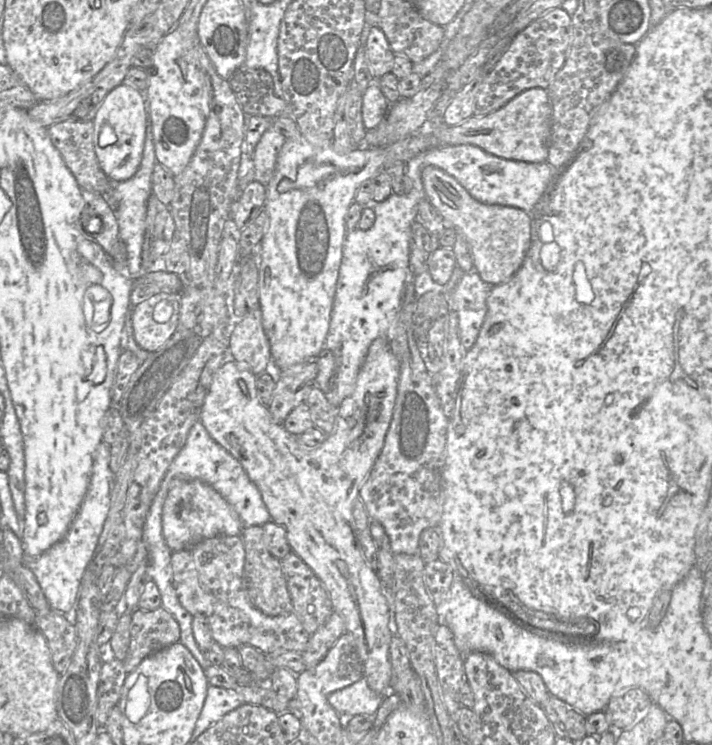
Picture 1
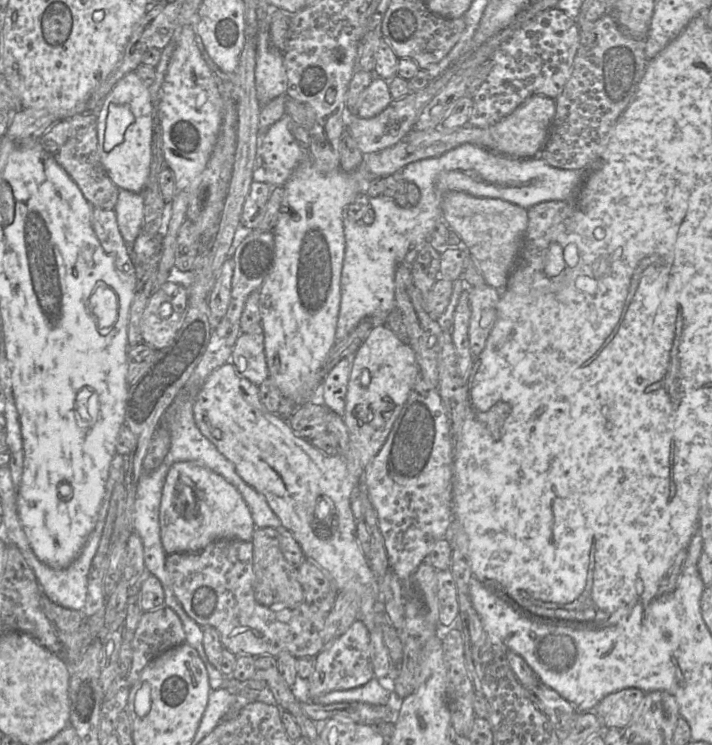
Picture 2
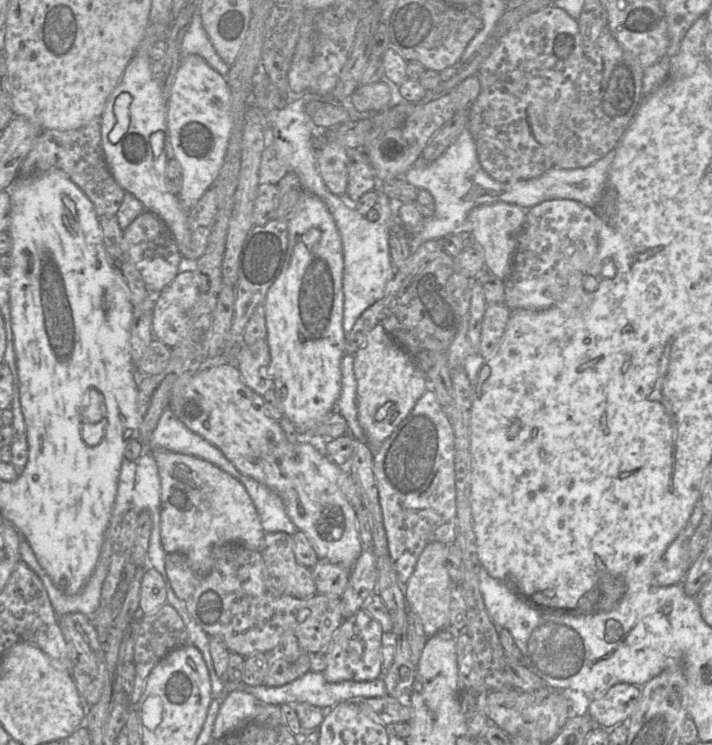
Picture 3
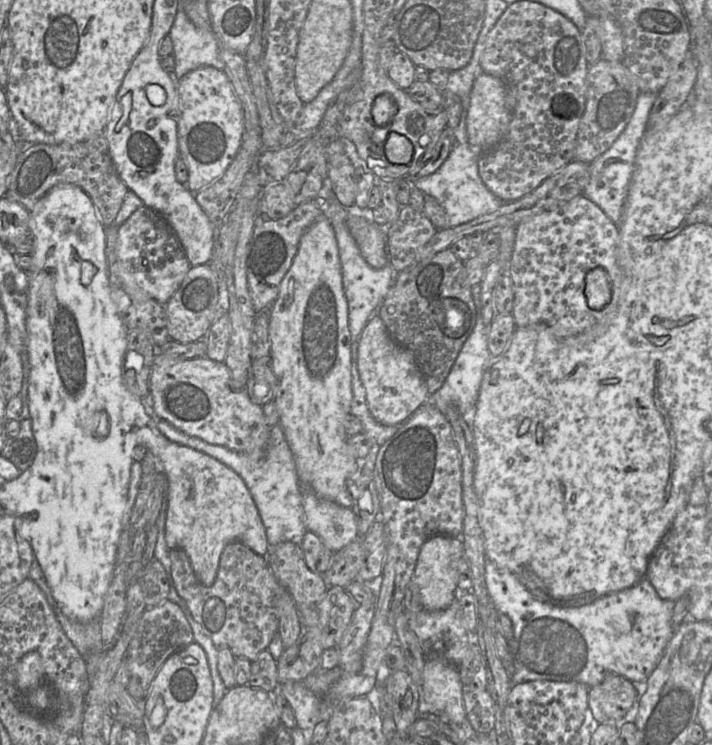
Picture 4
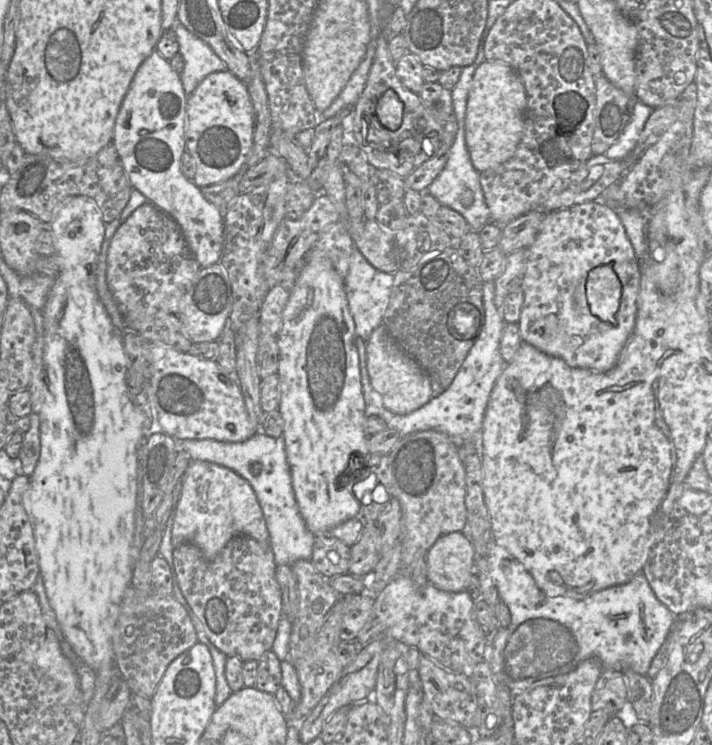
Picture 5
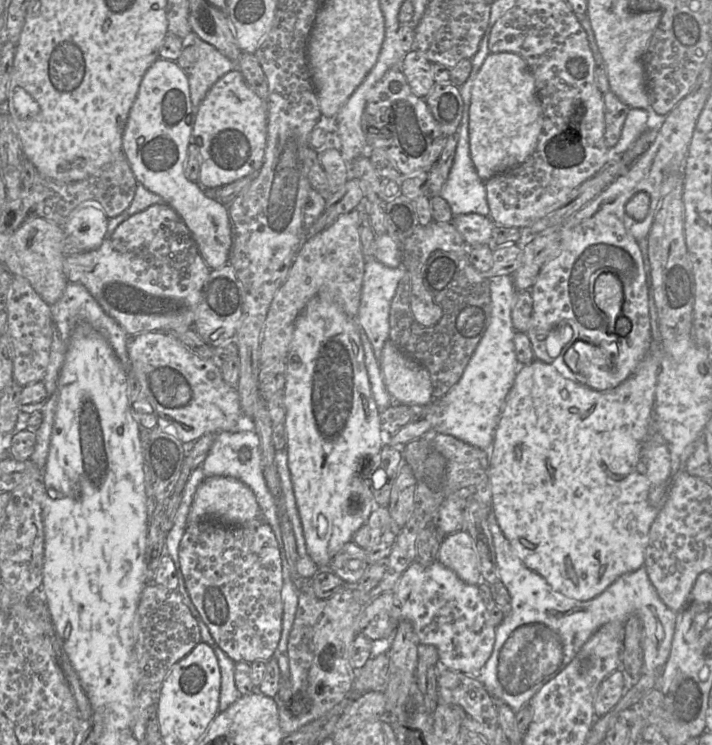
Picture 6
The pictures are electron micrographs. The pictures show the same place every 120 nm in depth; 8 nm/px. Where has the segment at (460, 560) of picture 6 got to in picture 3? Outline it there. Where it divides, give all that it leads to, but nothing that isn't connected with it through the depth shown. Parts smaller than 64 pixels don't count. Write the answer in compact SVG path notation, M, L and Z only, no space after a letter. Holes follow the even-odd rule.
M438 541L427 544L418 558L411 577L403 587L408 610L415 612L419 616L427 637L451 627L449 624L451 578L445 565L447 545Z

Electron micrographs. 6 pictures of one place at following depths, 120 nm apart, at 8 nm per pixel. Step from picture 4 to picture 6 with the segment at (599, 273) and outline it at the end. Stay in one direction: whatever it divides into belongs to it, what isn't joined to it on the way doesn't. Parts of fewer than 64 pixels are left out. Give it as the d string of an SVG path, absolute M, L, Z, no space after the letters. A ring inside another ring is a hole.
M612 273L600 274L594 283L594 301L597 307L607 316L608 330L615 330L616 322L621 315L624 291L621 280Z

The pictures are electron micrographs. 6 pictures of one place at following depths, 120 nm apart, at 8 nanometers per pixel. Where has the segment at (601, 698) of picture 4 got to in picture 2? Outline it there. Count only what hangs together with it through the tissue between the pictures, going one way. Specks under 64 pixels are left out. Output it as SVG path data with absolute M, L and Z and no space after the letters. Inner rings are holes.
M624 688L605 696L594 708L604 729L626 728L633 720L646 693L640 688Z

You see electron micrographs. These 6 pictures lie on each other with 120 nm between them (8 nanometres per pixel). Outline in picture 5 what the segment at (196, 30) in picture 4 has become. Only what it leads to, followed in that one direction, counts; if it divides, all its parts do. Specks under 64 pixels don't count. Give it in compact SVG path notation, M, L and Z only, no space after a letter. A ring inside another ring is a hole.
M176 22L173 28L179 45L179 53L184 59L184 69L180 73L180 78L187 96L190 95L198 84L209 74L217 71L228 71L227 65L214 51L200 38L189 32L185 26Z

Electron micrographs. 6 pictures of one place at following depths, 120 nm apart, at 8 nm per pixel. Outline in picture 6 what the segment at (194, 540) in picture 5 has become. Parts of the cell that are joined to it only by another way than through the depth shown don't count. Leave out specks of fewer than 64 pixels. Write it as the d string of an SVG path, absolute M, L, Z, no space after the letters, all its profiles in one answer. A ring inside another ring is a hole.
M206 476L198 486L187 517L187 525L202 520L215 520L224 526L242 526L262 522L261 511L252 490L229 476Z

